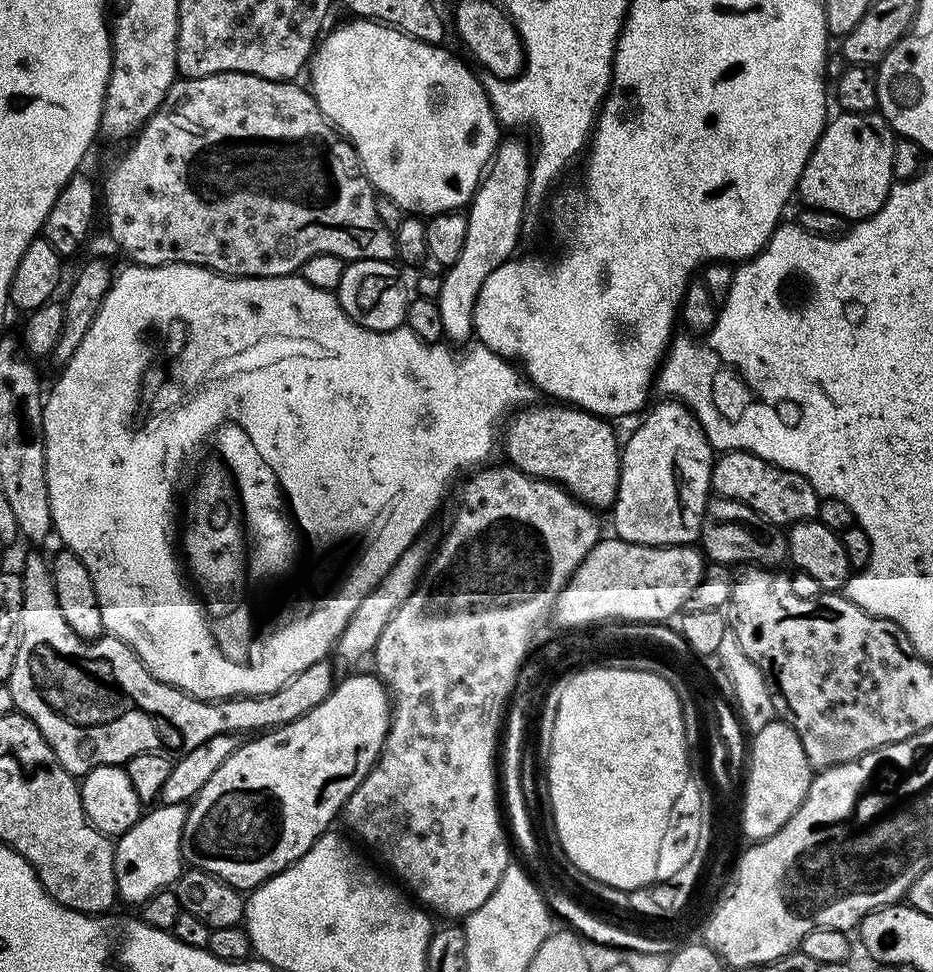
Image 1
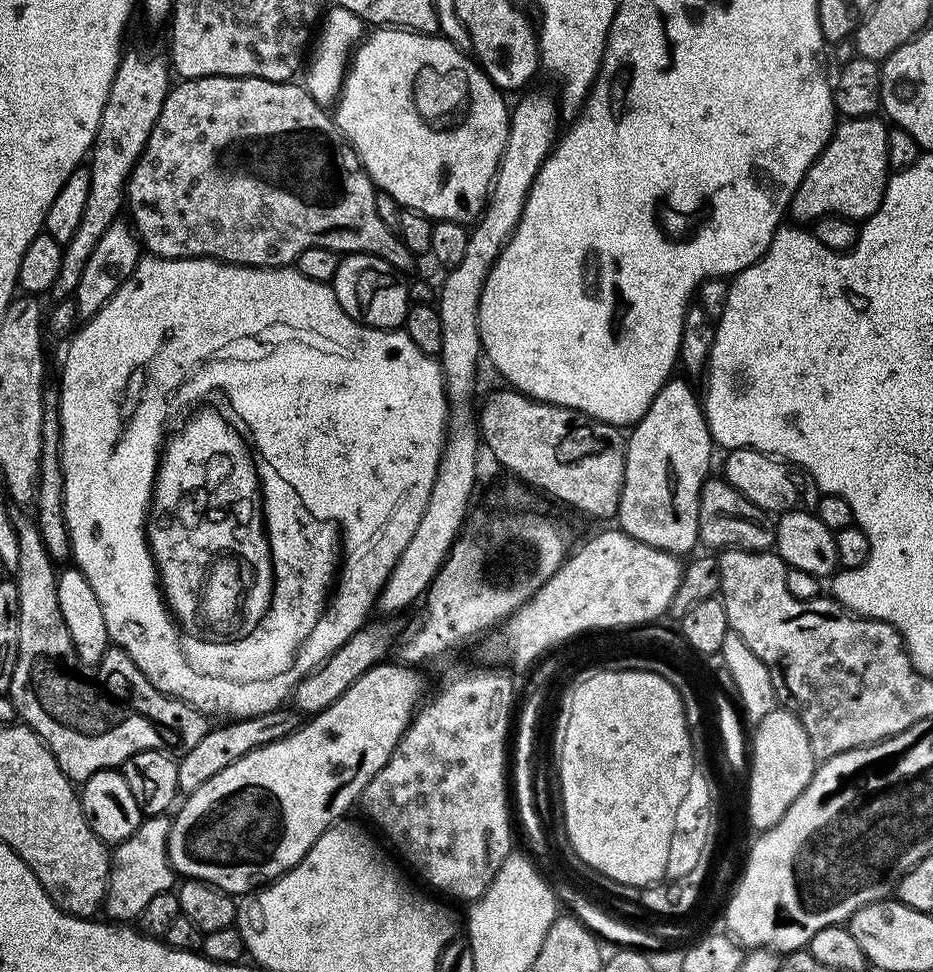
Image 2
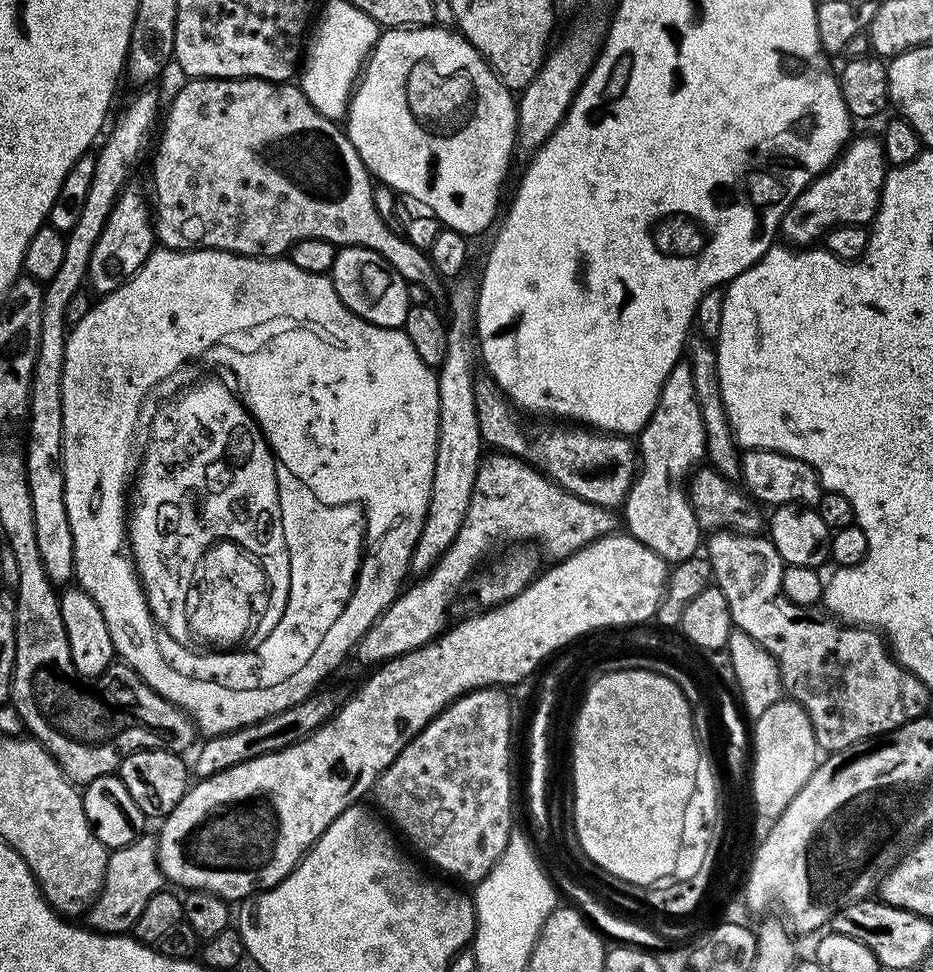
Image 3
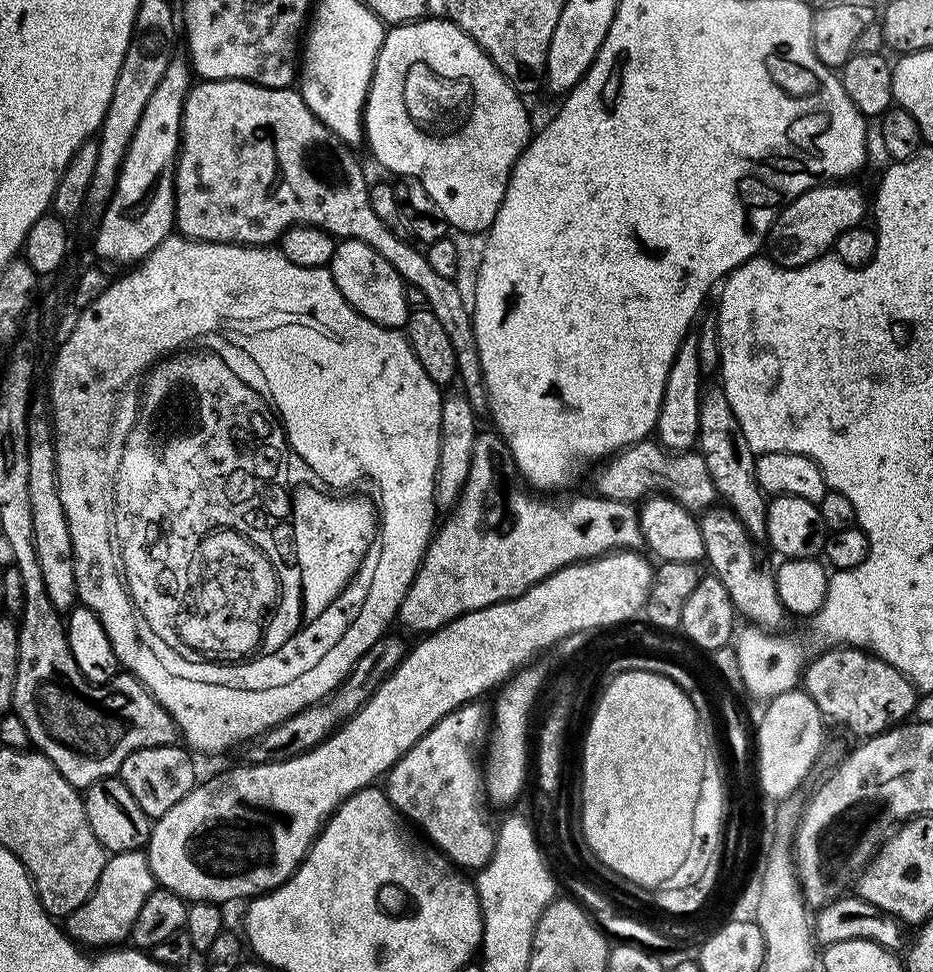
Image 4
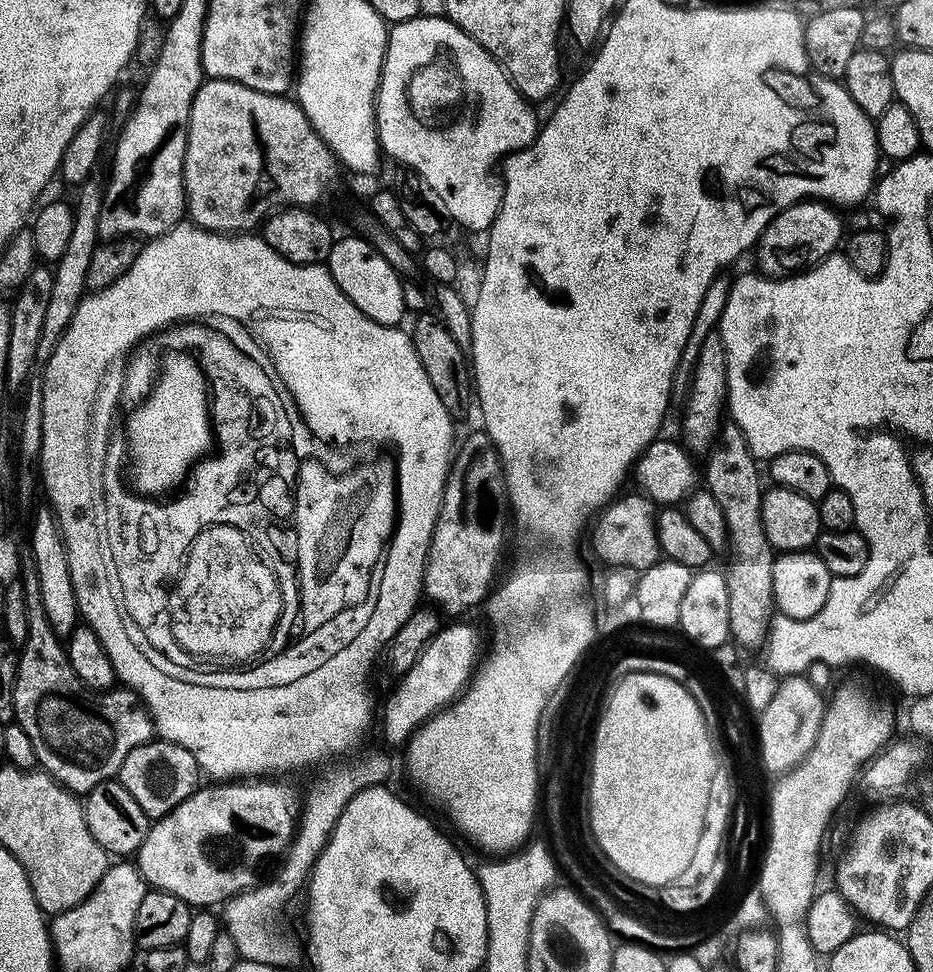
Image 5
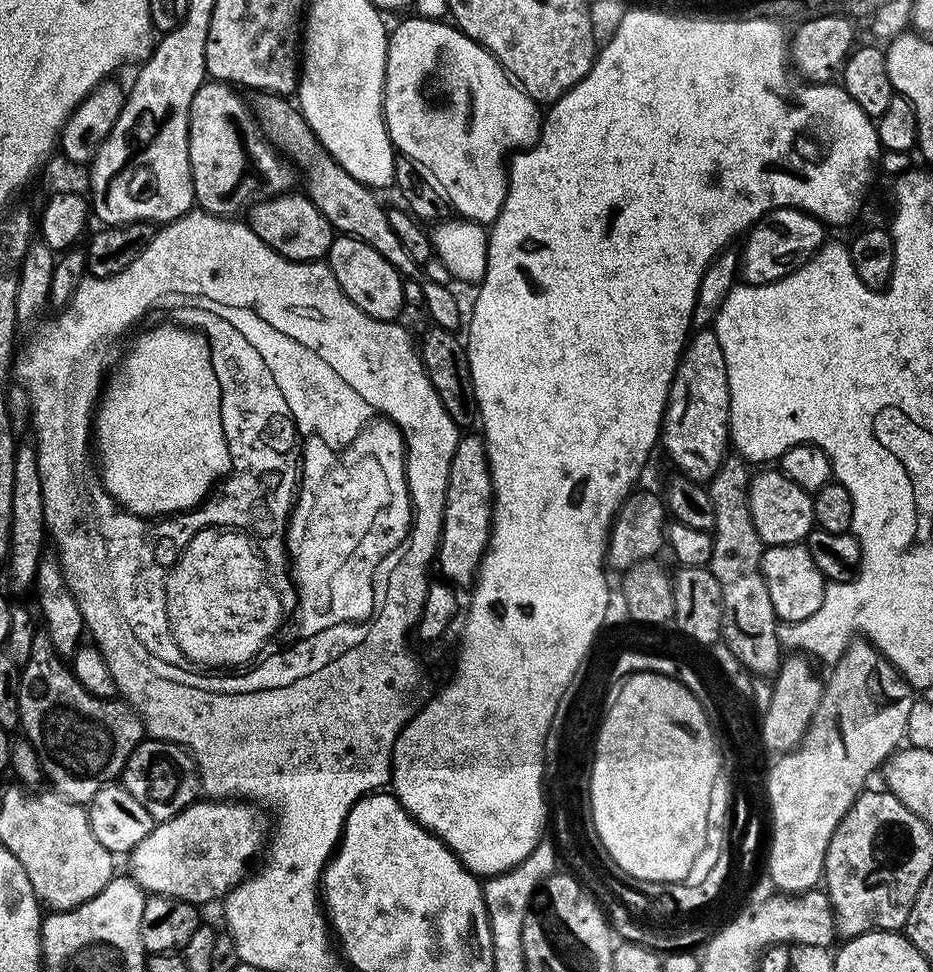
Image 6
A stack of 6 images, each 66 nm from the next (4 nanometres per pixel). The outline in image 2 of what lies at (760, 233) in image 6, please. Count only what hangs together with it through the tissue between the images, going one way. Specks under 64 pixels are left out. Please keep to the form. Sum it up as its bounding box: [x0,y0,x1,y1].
[790,116,890,222]

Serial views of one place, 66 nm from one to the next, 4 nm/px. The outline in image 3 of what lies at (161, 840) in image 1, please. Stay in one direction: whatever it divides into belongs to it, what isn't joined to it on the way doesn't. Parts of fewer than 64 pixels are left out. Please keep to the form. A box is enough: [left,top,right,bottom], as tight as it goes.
[86,834,165,933]

